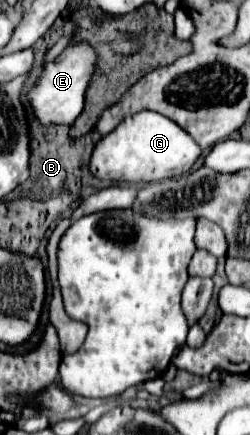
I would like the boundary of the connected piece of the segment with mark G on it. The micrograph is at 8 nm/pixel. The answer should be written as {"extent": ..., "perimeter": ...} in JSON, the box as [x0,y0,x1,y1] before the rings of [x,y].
{"extent":[89,111,201,183],"perimeter":[[[141,111],[125,117],[111,133],[103,135],[95,143],[89,171],[101,181],[109,179],[127,183],[151,183],[187,173],[199,155],[201,149],[197,149],[197,143],[193,143],[193,139],[189,139],[189,135],[185,135],[177,123],[173,123],[169,117],[163,117],[161,113]]]}

